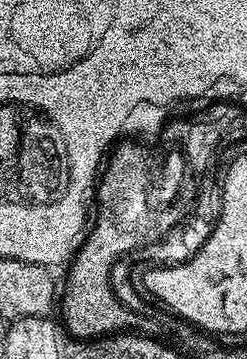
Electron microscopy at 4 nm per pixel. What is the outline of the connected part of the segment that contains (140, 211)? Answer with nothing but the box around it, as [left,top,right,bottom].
[60,141,179,343]

